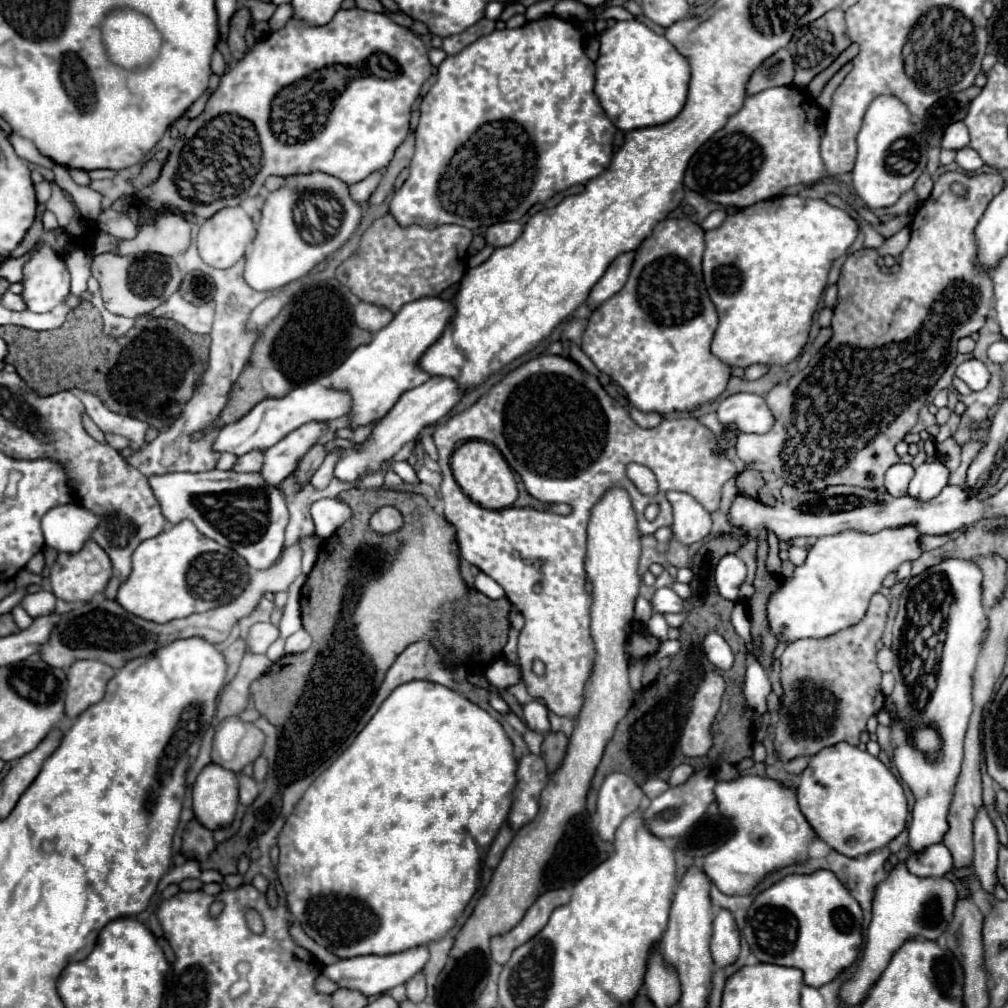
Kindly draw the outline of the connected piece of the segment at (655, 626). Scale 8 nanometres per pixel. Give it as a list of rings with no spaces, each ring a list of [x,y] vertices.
[[[654,613],[654,615],[650,617],[650,621],[646,623],[646,631],[648,631],[652,637],[656,637],[658,641],[666,641],[666,639],[668,639],[668,623],[666,623],[664,615]]]

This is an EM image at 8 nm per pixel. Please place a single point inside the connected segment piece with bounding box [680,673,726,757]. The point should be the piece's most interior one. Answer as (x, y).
(697, 738)

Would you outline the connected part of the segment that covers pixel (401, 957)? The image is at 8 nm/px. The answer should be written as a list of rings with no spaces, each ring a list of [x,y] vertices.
[[[416,947],[416,949],[404,951],[404,953],[384,955],[384,957],[362,955],[362,957],[352,957],[352,959],[338,959],[332,965],[324,965],[322,975],[332,979],[334,983],[338,983],[338,987],[342,987],[342,989],[360,991],[366,997],[378,997],[378,995],[384,995],[386,991],[406,983],[410,977],[414,977],[414,973],[424,969],[426,961],[428,961],[428,949],[426,947]]]

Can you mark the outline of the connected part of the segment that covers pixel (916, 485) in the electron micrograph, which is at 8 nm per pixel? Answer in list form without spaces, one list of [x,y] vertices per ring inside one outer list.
[[[926,461],[916,467],[916,473],[910,481],[908,495],[920,501],[930,501],[948,485],[948,469],[938,461]]]

